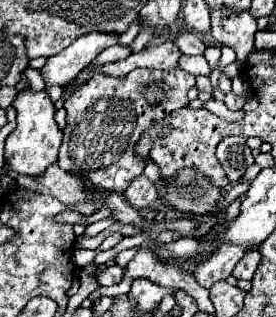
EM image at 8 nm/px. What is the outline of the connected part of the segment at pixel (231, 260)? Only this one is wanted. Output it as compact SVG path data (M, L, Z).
M222 245L222 247L220 247L216 253L212 253L206 261L202 261L202 263L198 263L198 265L194 267L194 279L196 279L202 287L210 289L214 283L224 281L224 279L232 273L234 265L240 261L240 257L242 257L246 251L248 251L248 249L242 249L242 245Z

